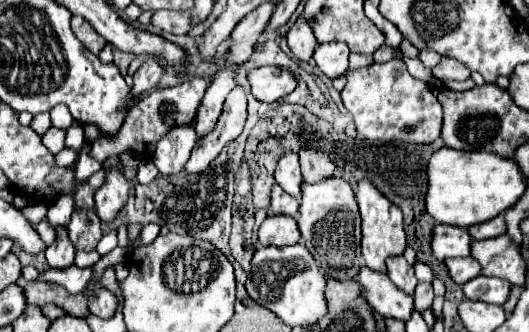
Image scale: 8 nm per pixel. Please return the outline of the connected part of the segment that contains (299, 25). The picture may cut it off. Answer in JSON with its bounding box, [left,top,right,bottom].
[286,16,318,62]

